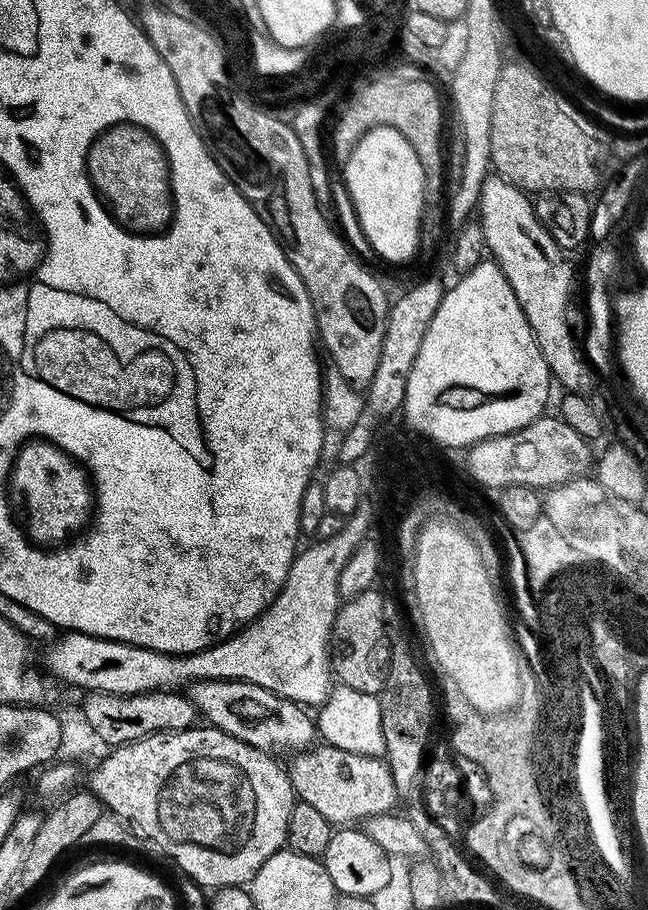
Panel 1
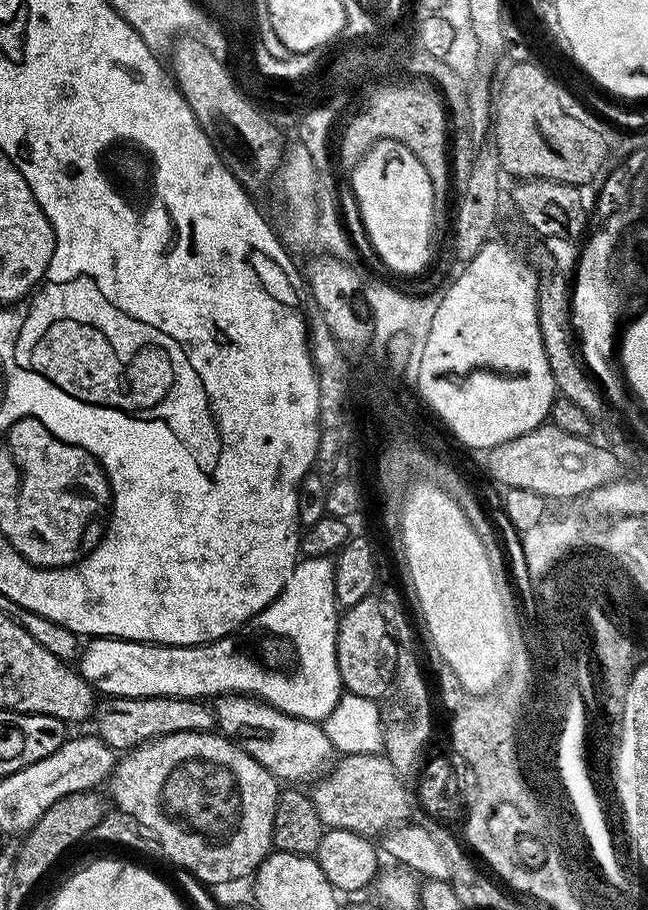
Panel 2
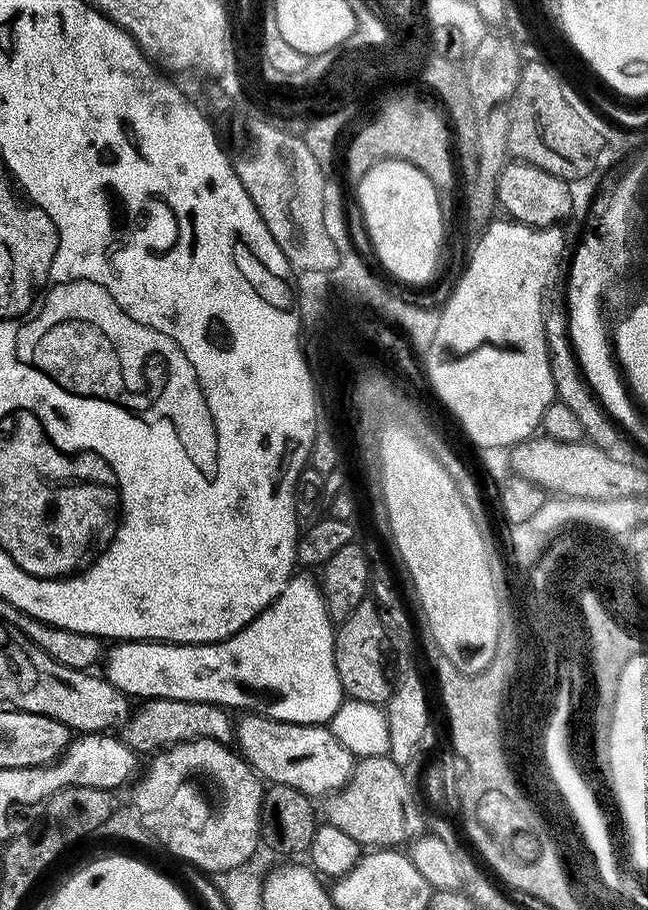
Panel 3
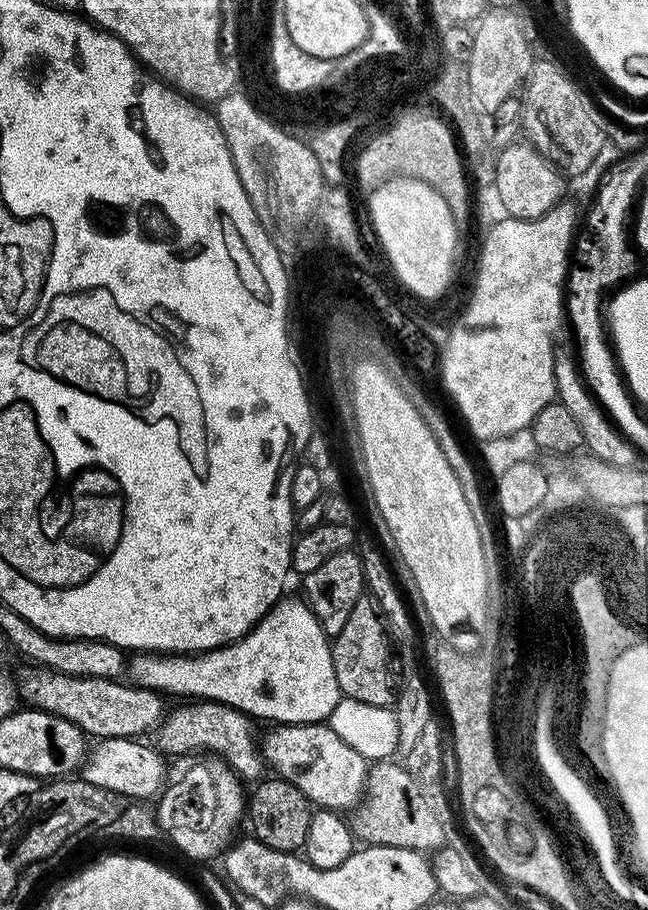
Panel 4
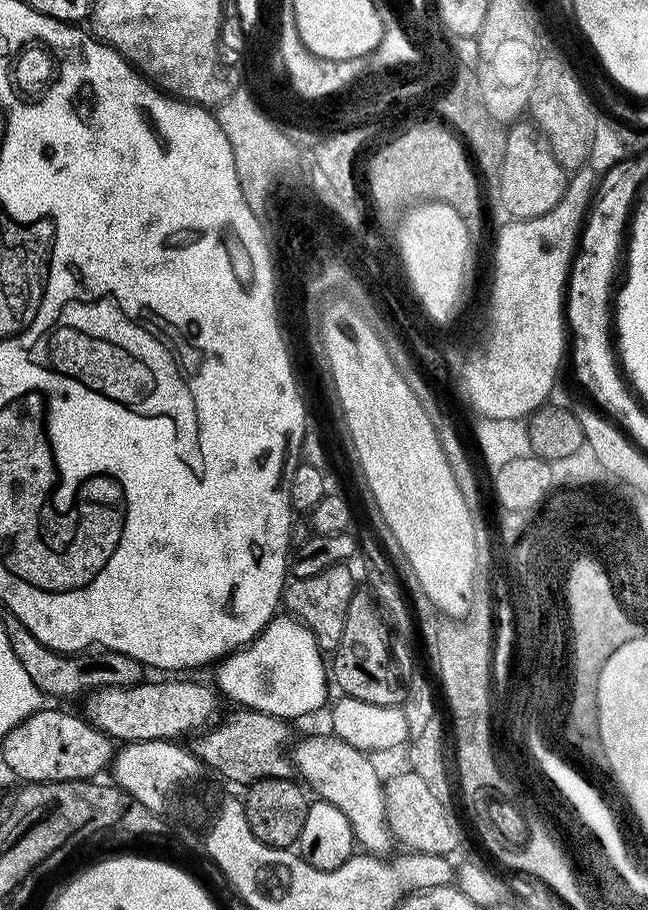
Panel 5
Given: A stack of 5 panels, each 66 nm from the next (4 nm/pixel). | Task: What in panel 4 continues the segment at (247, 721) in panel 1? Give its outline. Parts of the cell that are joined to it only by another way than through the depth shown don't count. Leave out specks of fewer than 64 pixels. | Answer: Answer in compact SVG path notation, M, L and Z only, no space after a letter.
M327 723L319 724L276 724L268 733L263 733L259 741L260 754L264 758L265 765L269 769L273 768L275 775L279 779L290 782L302 790L305 798L312 801L313 805L324 810L347 810L355 809L360 803L364 794L364 784L368 780L369 761L354 750L351 742L344 740Z

